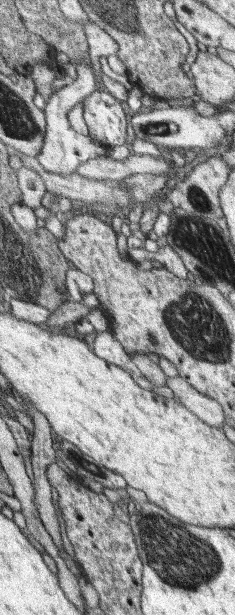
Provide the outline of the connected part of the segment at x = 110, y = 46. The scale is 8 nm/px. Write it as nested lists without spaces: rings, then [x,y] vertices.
[[[91,21],[87,24],[87,32],[91,39],[90,56],[92,56],[92,60],[94,60],[94,72],[98,79],[98,83],[100,84],[100,89],[103,89],[103,71],[99,58],[102,58],[102,56],[112,56],[112,54],[121,55],[122,46],[119,44],[119,41],[107,32],[106,29],[102,28],[100,25],[96,25],[95,23],[96,22]]]

